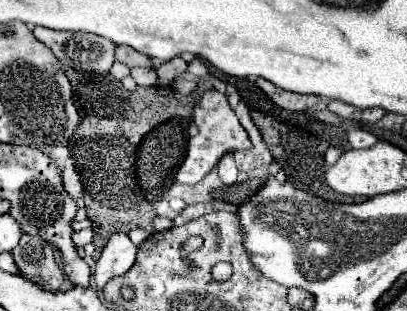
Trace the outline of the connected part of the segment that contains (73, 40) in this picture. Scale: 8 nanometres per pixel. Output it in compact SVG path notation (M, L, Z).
M35 28L35 38L47 44L63 68L83 72L109 72L115 62L115 44L95 34L57 32L51 28Z

